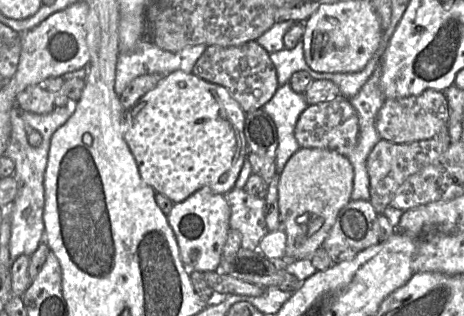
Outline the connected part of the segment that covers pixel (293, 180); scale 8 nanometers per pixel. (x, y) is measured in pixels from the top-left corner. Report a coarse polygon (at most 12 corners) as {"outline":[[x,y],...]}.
{"outline":[[299,148],[278,183],[286,265],[351,200],[349,159]]}

